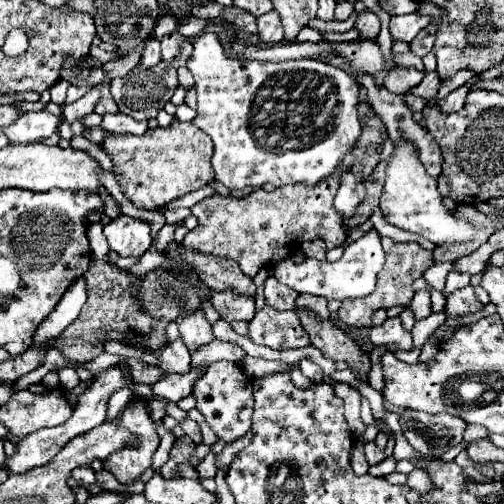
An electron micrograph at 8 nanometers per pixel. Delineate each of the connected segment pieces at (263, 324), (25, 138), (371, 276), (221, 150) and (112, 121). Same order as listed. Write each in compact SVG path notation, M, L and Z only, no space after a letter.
M262 307L250 321L250 339L272 349L300 349L310 347L308 333L304 333L294 311L276 311Z
M30 111L30 113L20 113L20 117L6 125L2 131L10 139L10 143L34 143L40 139L50 137L56 133L60 123L60 117L48 113L48 111Z
M376 229L368 231L364 237L360 237L358 241L350 243L344 249L344 255L330 263L330 261L316 261L316 259L302 259L300 263L294 263L292 259L282 259L280 263L274 265L272 275L288 285L290 289L298 291L298 293L310 293L310 295L320 295L326 299L356 299L356 297L366 297L368 293L374 291L376 287L376 277L380 273L380 269L386 263L386 253L382 251L380 245L380 235Z
M202 33L198 37L198 41L194 43L194 53L190 57L190 61L186 63L186 67L192 71L194 81L196 81L196 91L198 91L198 109L196 109L196 117L192 121L192 125L196 125L198 129L202 129L206 135L210 135L212 143L214 143L214 157L212 157L212 167L216 173L216 179L220 183L224 183L228 189L244 189L244 187L262 187L264 183L272 183L276 187L284 187L284 185L296 185L296 183L304 183L308 187L314 187L316 183L324 181L326 177L334 175L340 169L340 161L356 147L360 135L362 135L362 123L358 117L358 83L352 75L348 75L346 71L328 65L324 61L316 61L316 59L290 59L290 61L278 61L278 63L268 63L268 61L246 61L246 59L232 59L226 57L222 51L222 45L218 41L216 33Z
M124 113L104 115L102 129L112 133L132 133L132 135L144 135L148 131L148 121L136 121Z

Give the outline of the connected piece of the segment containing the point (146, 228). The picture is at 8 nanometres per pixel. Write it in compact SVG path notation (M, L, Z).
M120 215L104 225L104 235L108 239L108 245L118 255L134 255L140 257L152 243L150 237L150 225L146 221Z

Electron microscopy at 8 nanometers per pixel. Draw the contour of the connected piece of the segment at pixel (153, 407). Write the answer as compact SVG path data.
M132 395L132 397L130 397L130 405L132 405L132 403L136 403L136 401L144 401L146 411L148 411L148 415L150 415L150 419L152 419L152 421L162 421L162 419L166 417L166 405L168 405L168 401L166 401L166 399L156 397L156 395L152 395L152 397Z

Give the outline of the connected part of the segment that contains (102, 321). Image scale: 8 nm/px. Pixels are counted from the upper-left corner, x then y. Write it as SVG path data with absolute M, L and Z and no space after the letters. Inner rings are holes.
M92 257L88 271L84 273L86 279L86 293L88 299L78 315L76 321L72 321L62 335L56 341L48 341L48 349L58 349L66 359L72 361L92 361L104 351L106 335L112 331L124 333L124 343L130 343L132 347L140 347L146 351L156 353L160 347L168 343L166 339L166 319L156 319L144 309L142 301L138 299L140 289L140 277L134 277L132 273L126 273L122 269L116 269L108 265L108 261Z

